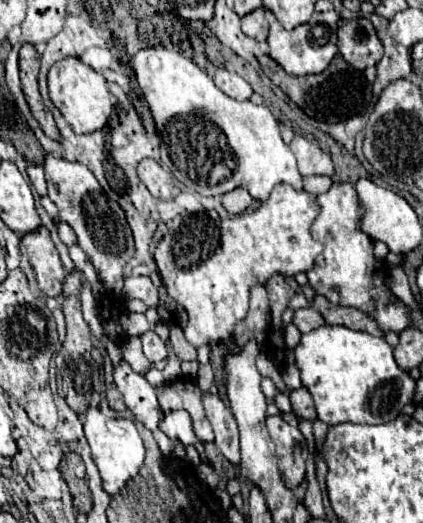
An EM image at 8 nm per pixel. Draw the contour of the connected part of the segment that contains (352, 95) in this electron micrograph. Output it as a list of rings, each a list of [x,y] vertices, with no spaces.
[[[261,51],[257,53],[257,61],[259,61],[263,73],[273,81],[273,85],[277,85],[305,115],[309,115],[315,121],[339,123],[339,121],[347,121],[353,115],[363,115],[373,109],[371,83],[365,79],[365,75],[361,71],[355,71],[351,65],[347,65],[341,55],[335,57],[333,67],[325,69],[319,75],[305,75],[305,77],[285,73],[285,69],[279,63],[275,63],[269,55],[265,55]]]

